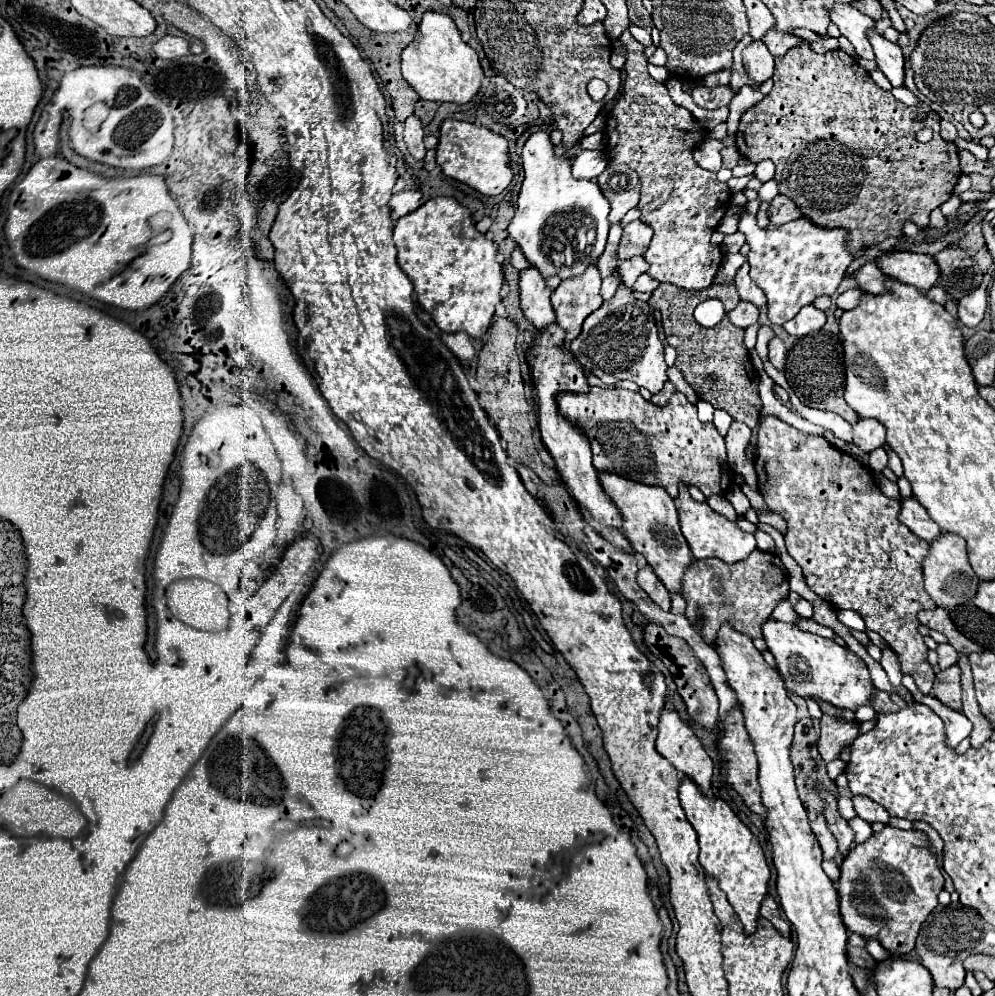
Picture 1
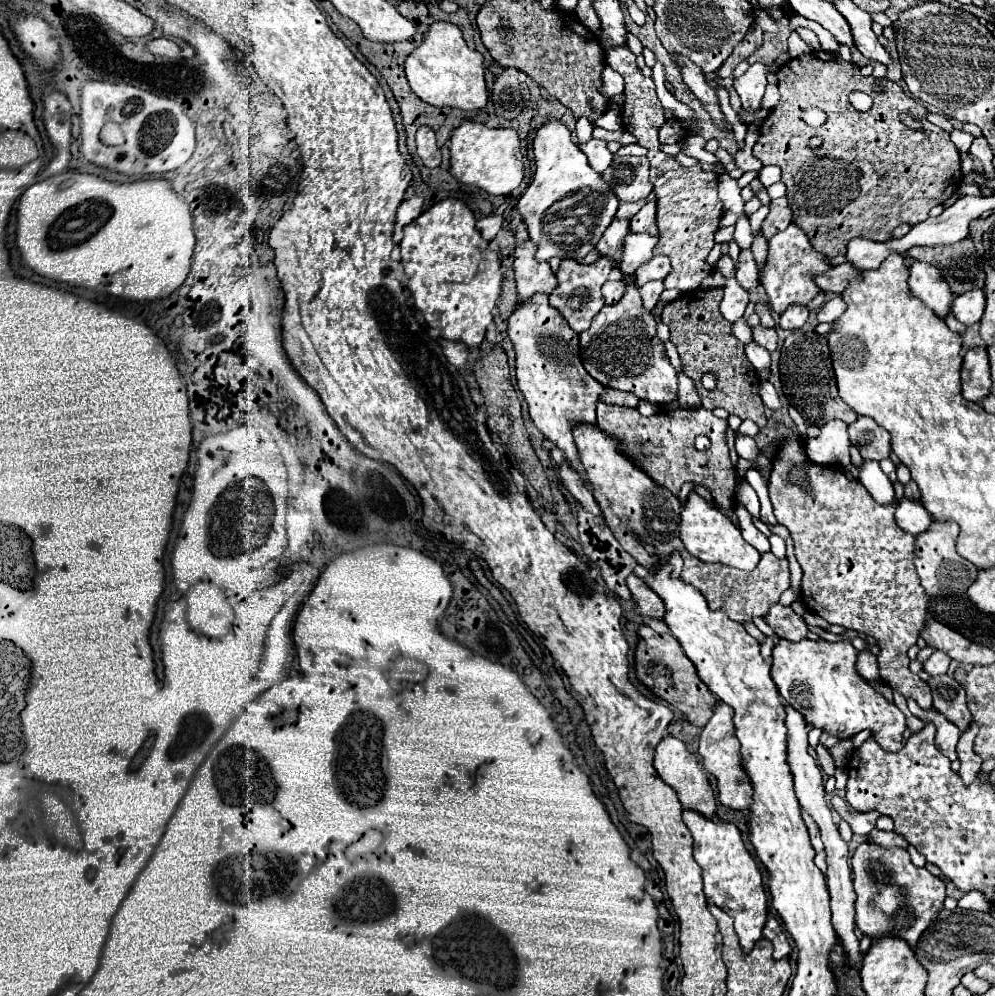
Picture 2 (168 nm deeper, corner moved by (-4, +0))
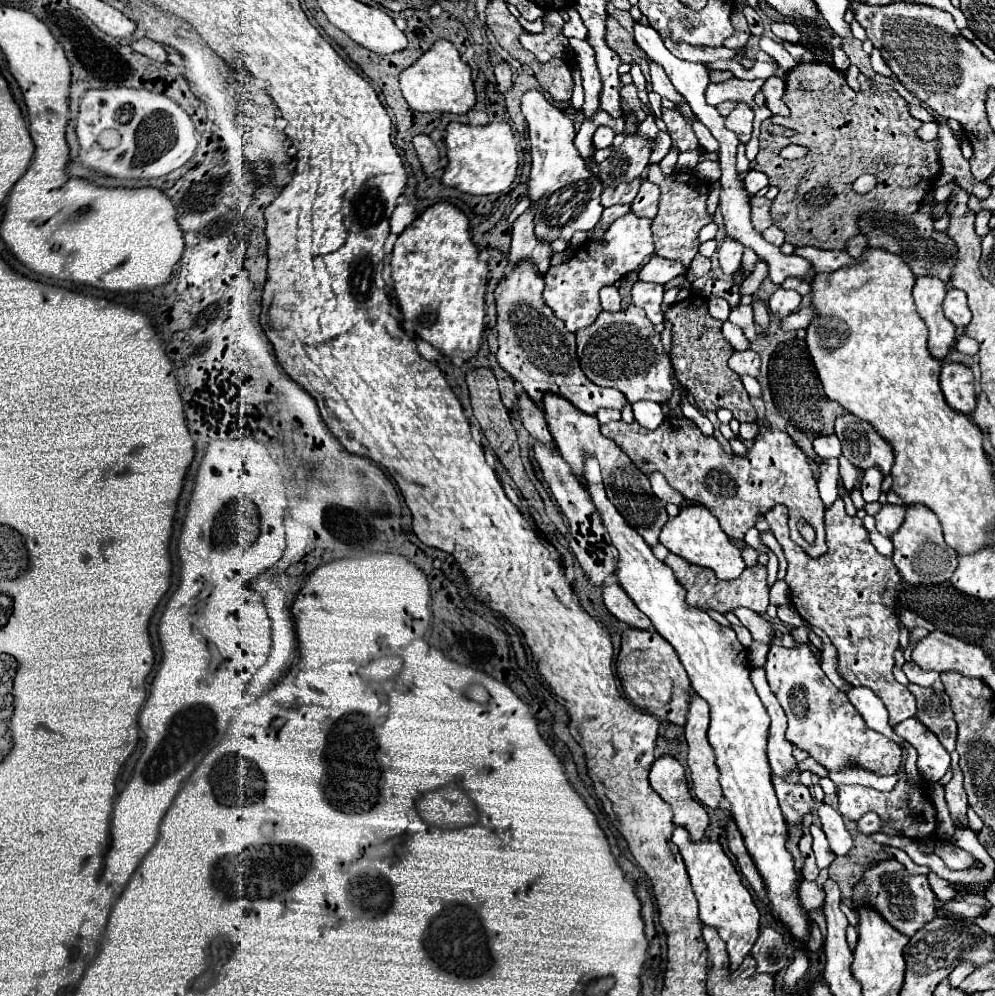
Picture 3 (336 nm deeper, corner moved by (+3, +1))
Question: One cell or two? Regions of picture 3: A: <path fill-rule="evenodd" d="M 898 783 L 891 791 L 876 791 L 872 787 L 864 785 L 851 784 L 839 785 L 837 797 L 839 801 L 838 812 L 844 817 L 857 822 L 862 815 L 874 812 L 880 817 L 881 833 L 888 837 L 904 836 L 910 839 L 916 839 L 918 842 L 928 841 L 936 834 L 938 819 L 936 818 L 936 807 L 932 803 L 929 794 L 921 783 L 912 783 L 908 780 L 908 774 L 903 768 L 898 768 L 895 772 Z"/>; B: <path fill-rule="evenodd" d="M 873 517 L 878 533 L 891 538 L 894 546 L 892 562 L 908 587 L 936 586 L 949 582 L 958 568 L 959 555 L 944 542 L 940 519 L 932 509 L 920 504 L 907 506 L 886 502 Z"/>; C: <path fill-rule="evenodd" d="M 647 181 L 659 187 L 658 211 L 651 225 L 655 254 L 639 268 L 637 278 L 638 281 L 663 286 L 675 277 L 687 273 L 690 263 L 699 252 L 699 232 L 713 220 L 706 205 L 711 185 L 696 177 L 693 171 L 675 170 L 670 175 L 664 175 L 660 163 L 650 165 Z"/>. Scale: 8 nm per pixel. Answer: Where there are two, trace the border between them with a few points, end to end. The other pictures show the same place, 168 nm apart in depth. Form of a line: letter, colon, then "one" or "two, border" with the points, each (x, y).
A: one
B: two, border (907, 506), (903, 521), (891, 537)
C: two, border (655, 254), (664, 256), (671, 261), (678, 261), (687, 268)

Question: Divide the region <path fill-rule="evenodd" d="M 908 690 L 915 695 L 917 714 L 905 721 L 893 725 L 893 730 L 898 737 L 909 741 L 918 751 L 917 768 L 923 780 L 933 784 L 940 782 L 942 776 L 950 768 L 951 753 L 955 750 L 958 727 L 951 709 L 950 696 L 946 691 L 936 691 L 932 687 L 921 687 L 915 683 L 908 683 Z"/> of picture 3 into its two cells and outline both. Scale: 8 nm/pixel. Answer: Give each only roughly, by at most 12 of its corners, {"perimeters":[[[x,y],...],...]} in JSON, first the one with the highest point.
{"perimeters":[[[908,683],[916,718],[935,733],[946,752],[958,727],[945,690]],[[916,716],[893,730],[918,751],[923,780],[940,782],[950,768],[935,733]]]}

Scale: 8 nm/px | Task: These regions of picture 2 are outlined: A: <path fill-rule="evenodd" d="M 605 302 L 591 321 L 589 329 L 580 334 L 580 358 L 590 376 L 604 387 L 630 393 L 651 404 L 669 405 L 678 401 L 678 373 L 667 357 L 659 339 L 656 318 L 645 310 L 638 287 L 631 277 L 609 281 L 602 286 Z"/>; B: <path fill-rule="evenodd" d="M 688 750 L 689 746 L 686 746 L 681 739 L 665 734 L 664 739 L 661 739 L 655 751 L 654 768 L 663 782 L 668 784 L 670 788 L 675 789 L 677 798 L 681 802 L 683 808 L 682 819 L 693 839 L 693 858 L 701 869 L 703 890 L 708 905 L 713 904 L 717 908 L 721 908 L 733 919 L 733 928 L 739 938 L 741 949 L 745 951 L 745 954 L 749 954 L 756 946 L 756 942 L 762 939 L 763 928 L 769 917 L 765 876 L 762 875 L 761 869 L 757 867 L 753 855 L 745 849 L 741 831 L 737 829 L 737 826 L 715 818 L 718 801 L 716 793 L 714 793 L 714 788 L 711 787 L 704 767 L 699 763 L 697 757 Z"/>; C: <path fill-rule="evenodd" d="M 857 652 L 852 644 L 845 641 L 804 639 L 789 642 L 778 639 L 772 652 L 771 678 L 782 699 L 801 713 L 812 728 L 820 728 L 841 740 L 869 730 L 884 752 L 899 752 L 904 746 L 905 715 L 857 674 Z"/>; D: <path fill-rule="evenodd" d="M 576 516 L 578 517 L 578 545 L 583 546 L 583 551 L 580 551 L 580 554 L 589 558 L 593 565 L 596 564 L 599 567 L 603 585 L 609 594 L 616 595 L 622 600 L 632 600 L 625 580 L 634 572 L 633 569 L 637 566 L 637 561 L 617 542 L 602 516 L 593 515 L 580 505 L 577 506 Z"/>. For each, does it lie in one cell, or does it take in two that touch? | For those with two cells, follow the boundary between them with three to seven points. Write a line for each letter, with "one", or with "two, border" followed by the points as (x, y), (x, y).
A: two, border (624, 281), (625, 290), (620, 299), (616, 303), (605, 305)
B: two, border (683, 809), (692, 809), (707, 818), (714, 818)
C: one
D: one

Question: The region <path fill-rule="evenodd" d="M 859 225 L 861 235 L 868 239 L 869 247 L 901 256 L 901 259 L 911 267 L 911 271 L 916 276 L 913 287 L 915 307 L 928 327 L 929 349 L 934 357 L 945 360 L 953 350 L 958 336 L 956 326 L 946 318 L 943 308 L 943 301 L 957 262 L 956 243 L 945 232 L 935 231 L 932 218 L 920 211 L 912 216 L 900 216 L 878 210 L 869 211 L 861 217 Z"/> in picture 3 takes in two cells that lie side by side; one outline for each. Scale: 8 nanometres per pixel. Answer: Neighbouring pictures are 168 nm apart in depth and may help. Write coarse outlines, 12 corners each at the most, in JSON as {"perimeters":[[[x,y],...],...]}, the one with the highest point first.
{"perimeters":[[[875,210],[859,225],[869,247],[901,256],[914,276],[950,286],[958,247],[920,211]],[[916,276],[913,297],[932,355],[945,360],[958,332],[944,315],[949,285]]]}

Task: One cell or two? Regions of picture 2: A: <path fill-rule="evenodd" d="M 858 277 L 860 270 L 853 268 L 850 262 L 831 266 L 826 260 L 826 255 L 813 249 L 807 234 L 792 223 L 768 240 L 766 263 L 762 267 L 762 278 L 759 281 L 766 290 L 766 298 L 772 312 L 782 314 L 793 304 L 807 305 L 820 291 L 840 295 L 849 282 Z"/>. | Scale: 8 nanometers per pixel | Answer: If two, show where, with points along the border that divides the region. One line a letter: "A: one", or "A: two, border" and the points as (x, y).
A: two, border (831, 266), (814, 278), (815, 284), (820, 290)

